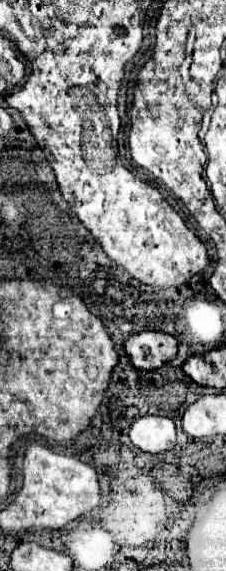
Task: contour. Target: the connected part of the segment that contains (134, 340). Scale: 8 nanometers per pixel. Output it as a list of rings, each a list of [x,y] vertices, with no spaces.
[[[139,332],[131,334],[123,348],[137,370],[155,370],[177,354],[177,340],[165,332]]]

